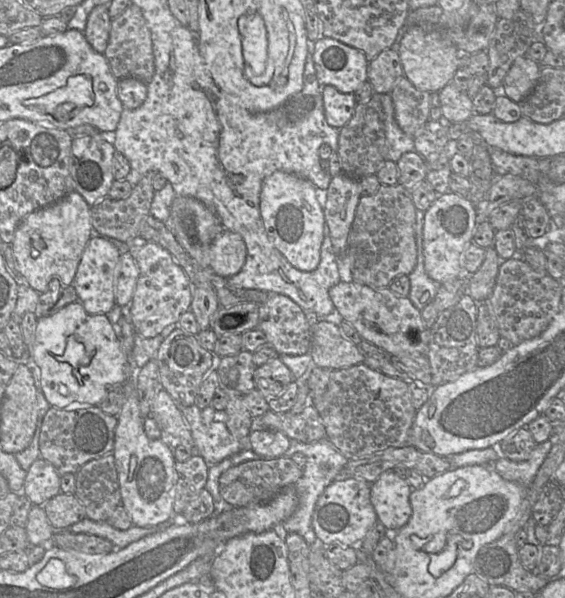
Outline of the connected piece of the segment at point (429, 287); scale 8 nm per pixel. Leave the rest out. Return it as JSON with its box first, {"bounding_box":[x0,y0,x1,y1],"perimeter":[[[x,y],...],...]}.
{"bounding_box":[408,211,441,311],"perimeter":[[[416,211],[415,241],[417,247],[417,261],[414,270],[408,275],[410,281],[408,298],[419,311],[434,300],[441,285],[427,275],[424,267],[422,244],[424,215],[425,212]]]}

